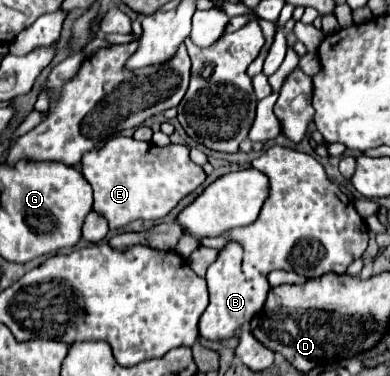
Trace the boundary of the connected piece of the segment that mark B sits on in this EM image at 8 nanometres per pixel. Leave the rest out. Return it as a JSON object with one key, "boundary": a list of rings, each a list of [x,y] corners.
{"boundary":[[[228,243],[224,249],[220,249],[218,259],[208,267],[206,273],[206,283],[210,291],[210,305],[200,317],[200,337],[210,339],[210,341],[222,341],[234,337],[234,333],[244,325],[254,319],[256,313],[262,311],[268,295],[268,285],[258,285],[254,281],[246,281],[240,271],[240,247],[236,243]]]}

